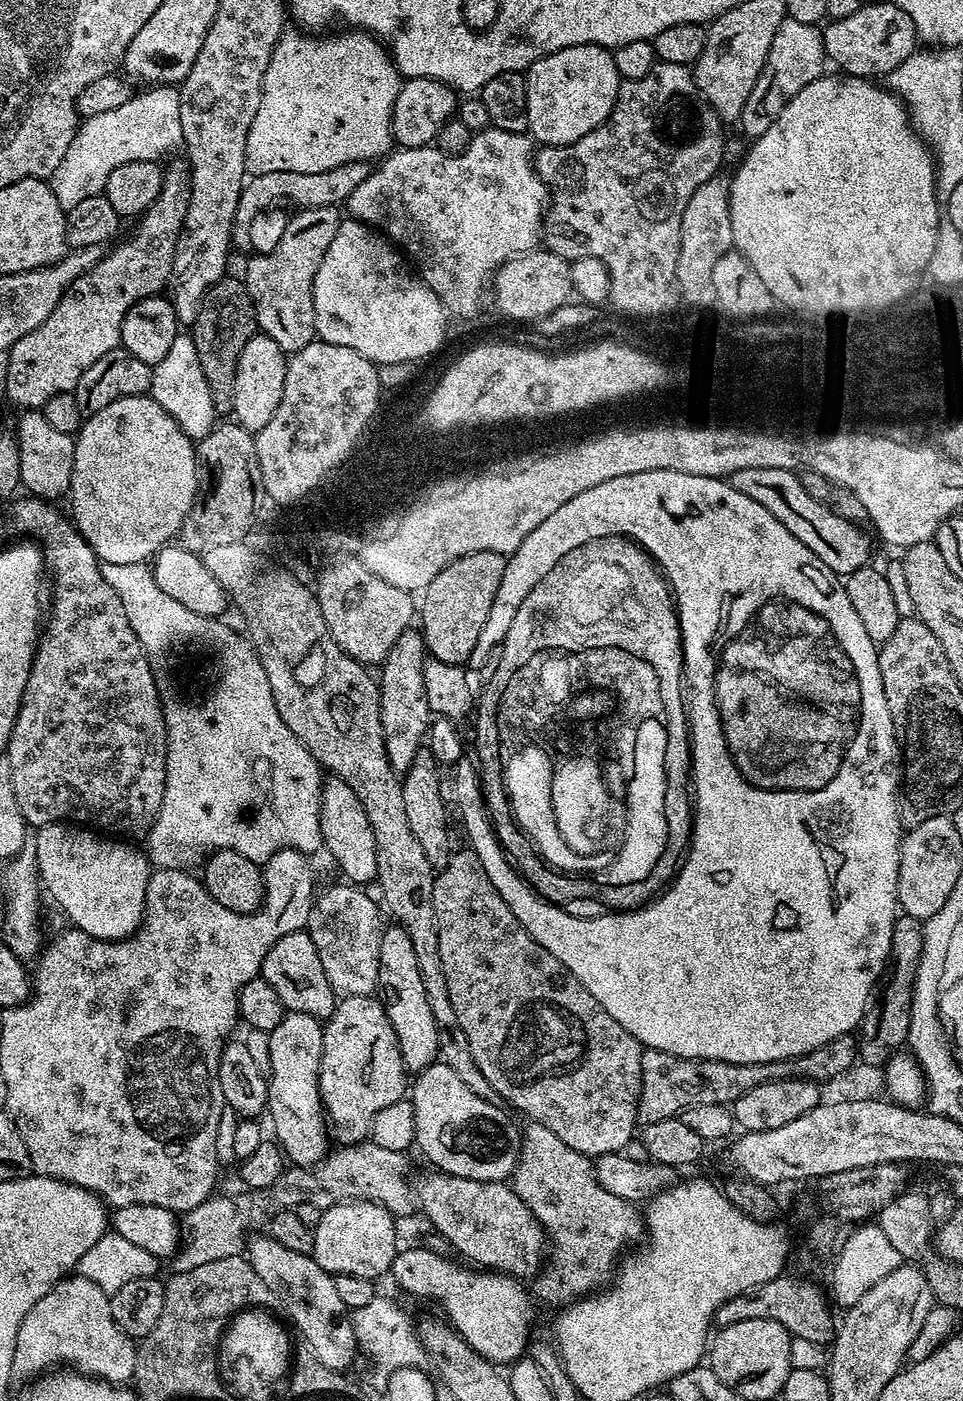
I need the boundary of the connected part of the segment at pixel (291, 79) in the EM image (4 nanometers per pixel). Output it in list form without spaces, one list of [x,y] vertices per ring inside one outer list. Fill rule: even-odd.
[[[285,30],[280,35],[280,41],[274,46],[274,54],[270,54],[270,66],[266,66],[266,74],[262,82],[262,98],[258,102],[258,114],[254,114],[254,122],[250,122],[250,134],[246,138],[245,169],[249,173],[262,172],[297,172],[298,174],[318,174],[322,170],[334,170],[346,162],[359,160],[371,161],[372,156],[383,158],[393,151],[392,139],[392,111],[394,102],[398,98],[398,90],[402,83],[400,71],[383,43],[377,37],[364,30],[340,30],[337,36],[332,34],[309,34],[304,30]]]

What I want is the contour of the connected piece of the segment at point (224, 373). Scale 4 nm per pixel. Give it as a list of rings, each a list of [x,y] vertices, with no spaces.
[[[225,278],[218,281],[206,294],[202,310],[198,310],[198,318],[190,326],[194,350],[198,350],[198,362],[202,366],[202,374],[206,374],[206,386],[210,386],[217,413],[228,414],[232,411],[238,358],[242,354],[242,346],[246,346],[246,342],[257,332],[256,311],[243,279]]]

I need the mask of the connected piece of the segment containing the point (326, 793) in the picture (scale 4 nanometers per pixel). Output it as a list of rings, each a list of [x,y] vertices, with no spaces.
[[[329,775],[322,786],[320,799],[320,821],[322,822],[322,838],[326,852],[344,871],[343,879],[356,886],[371,885],[378,870],[378,854],[374,846],[374,830],[370,826],[370,818],[366,818],[366,810],[362,810],[362,802],[358,802],[358,794],[342,782],[342,778]]]

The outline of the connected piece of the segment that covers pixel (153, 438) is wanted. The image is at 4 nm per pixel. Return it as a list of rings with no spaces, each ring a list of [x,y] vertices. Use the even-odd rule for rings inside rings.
[[[150,394],[110,402],[110,406],[81,423],[74,439],[74,470],[66,493],[66,500],[72,503],[72,523],[94,550],[97,560],[103,563],[143,564],[151,561],[179,533],[186,514],[196,501],[200,483],[196,444]]]

